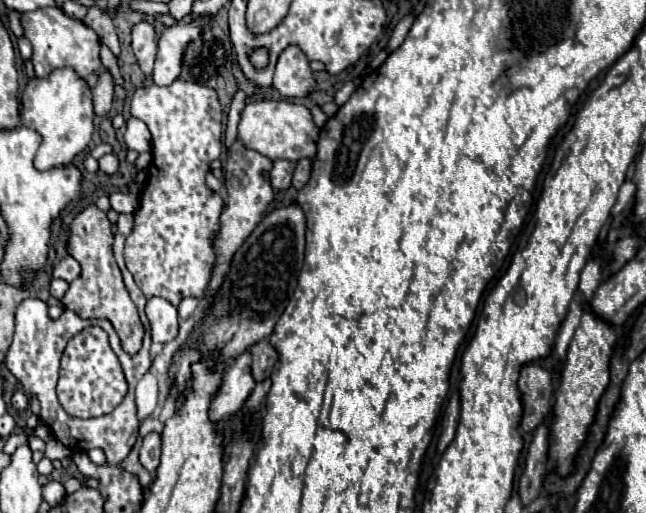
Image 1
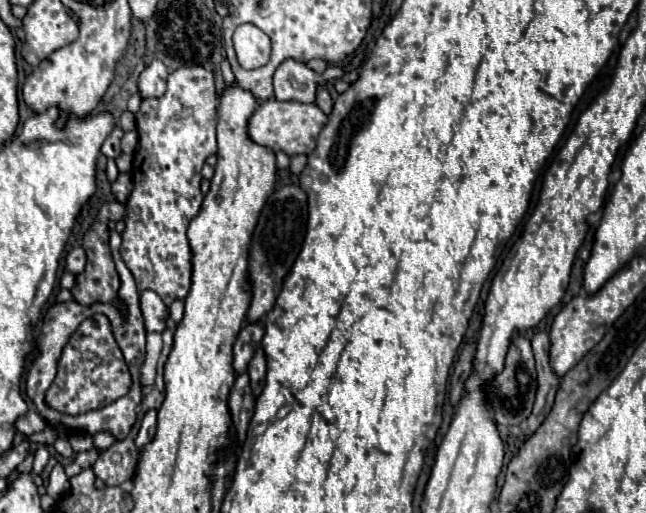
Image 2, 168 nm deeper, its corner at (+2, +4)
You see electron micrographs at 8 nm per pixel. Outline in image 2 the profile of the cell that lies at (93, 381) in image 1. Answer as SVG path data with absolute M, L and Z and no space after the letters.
M96 314L86 318L64 346L62 358L58 362L58 376L46 392L46 406L58 410L60 414L86 414L90 410L108 406L116 398L126 396L130 386L132 376L112 336L112 326L104 314Z

